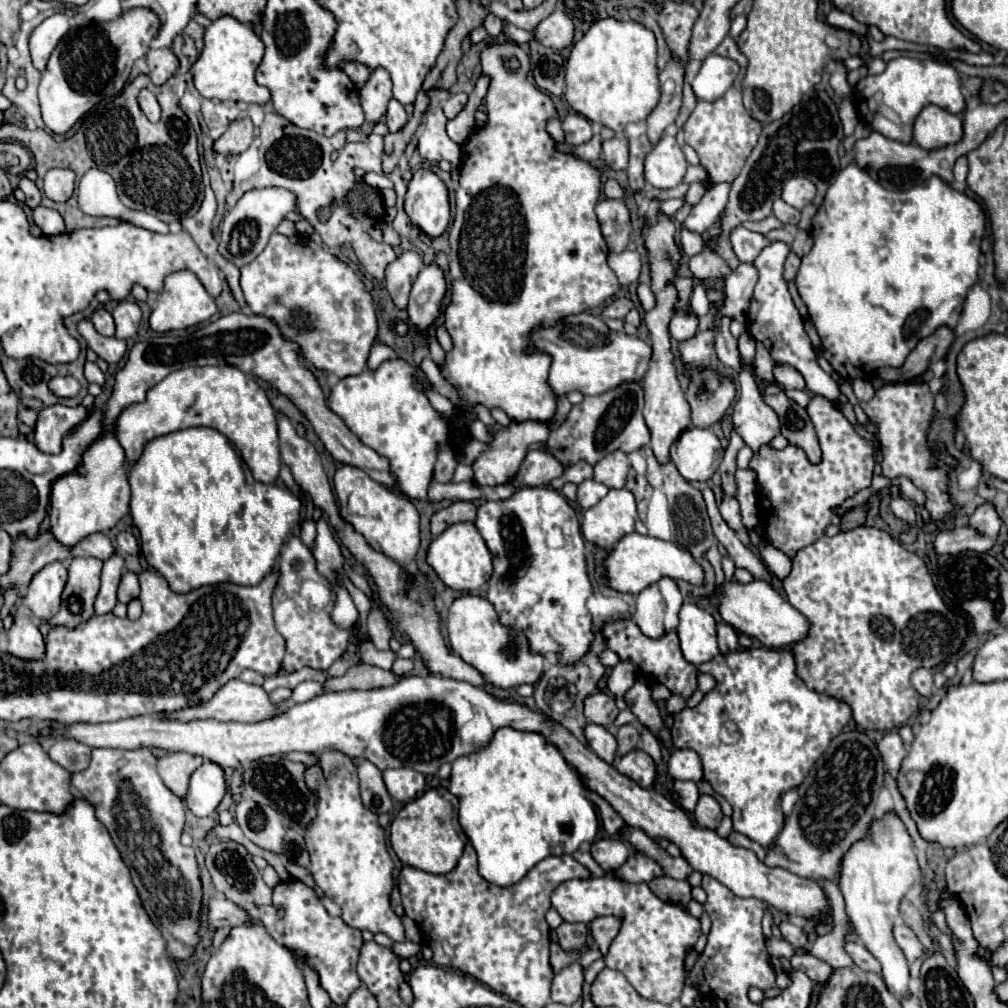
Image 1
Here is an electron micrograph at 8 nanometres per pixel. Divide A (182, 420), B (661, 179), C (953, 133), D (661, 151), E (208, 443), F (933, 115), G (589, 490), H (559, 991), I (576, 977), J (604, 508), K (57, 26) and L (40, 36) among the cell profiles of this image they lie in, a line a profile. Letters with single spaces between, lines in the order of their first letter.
A
B D
C F
E
G
H I
J
K L

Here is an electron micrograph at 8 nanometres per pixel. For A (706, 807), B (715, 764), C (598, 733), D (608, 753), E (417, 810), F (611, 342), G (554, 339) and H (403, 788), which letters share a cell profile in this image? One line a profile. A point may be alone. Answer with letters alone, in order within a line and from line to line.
A
B
C D
E
F G
H

